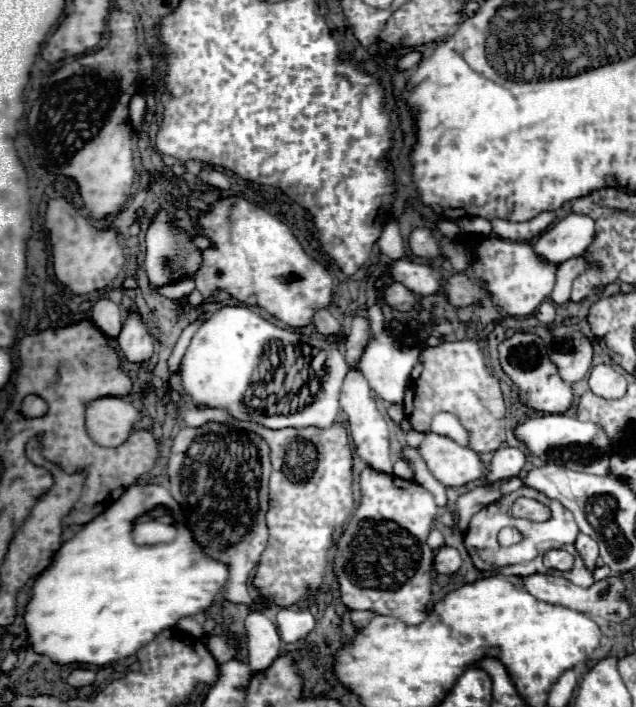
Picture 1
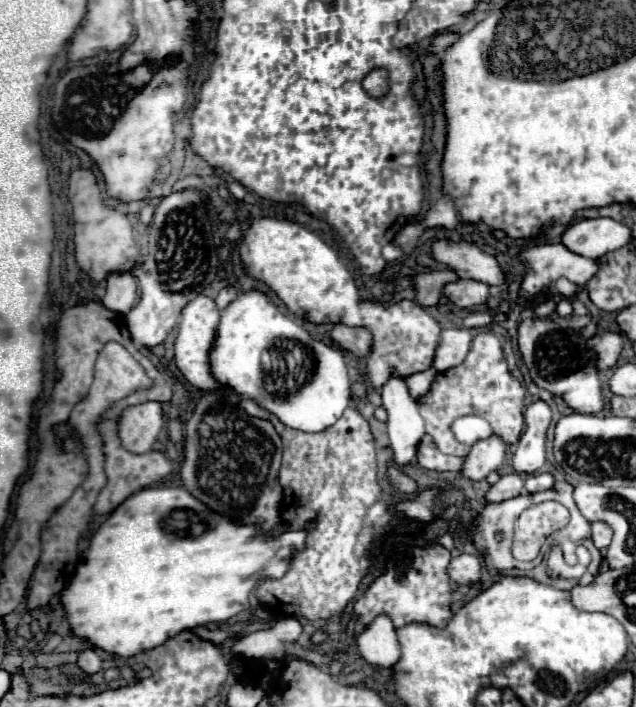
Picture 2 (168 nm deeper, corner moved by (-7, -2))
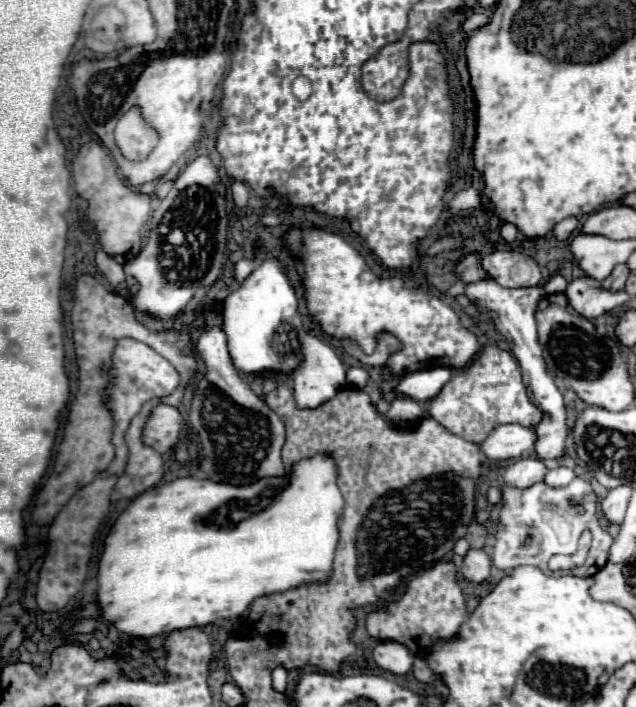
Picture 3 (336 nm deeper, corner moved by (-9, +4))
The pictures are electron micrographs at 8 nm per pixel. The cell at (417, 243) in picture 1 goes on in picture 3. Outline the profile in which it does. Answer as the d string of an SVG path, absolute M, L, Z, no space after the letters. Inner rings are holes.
M516 250L486 254L482 264L488 276L504 288L538 286L538 282L542 280L538 262L532 256L526 256Z

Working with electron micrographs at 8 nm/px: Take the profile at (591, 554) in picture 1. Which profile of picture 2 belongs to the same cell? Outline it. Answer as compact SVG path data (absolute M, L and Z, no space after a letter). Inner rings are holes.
M594 522L590 538L594 540L594 546L598 550L604 550L610 544L610 540L612 540L612 530L606 524L602 524L602 522Z

